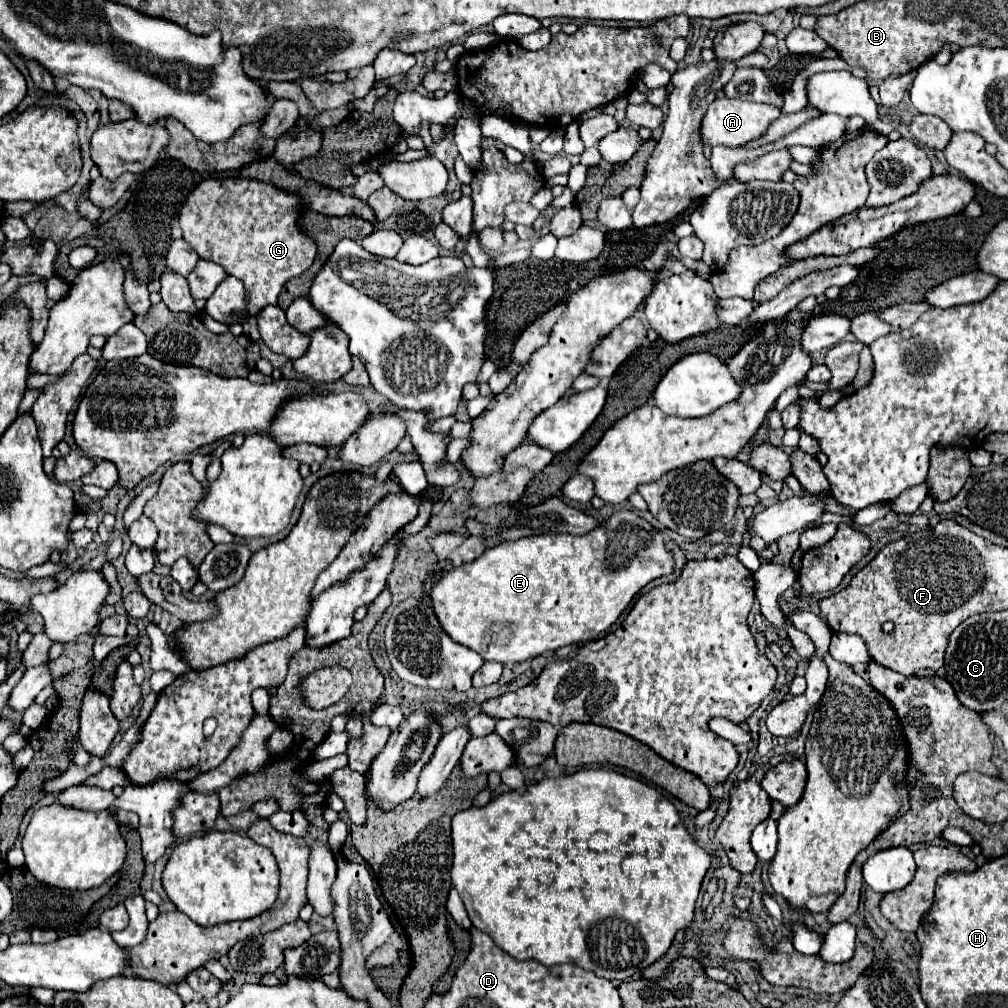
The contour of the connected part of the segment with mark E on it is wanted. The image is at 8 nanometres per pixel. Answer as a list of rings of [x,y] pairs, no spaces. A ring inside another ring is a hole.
[[[617,511],[613,513],[605,523],[597,525],[593,531],[589,531],[587,535],[581,535],[581,537],[575,537],[575,535],[537,535],[537,537],[523,537],[523,539],[517,539],[517,541],[507,541],[507,543],[499,543],[495,547],[489,547],[485,549],[485,553],[475,559],[473,563],[467,563],[467,565],[461,565],[457,567],[455,571],[449,571],[445,573],[433,587],[433,609],[441,621],[441,627],[445,629],[445,633],[477,651],[485,661],[499,661],[499,663],[517,663],[517,661],[525,661],[529,657],[537,657],[545,651],[555,651],[559,647],[565,647],[565,645],[571,645],[571,643],[589,643],[593,639],[597,639],[601,633],[605,633],[619,617],[621,613],[625,611],[625,607],[633,601],[633,597],[653,579],[659,579],[659,577],[669,577],[675,569],[675,559],[673,559],[673,553],[665,547],[665,541],[661,537],[661,533],[647,521],[643,519],[641,515],[637,515],[635,511]]]

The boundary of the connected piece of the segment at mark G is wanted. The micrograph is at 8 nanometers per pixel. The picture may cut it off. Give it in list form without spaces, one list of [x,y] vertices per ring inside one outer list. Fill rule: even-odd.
[[[205,179],[181,207],[179,225],[183,239],[205,261],[221,265],[227,275],[245,283],[249,315],[257,315],[267,305],[277,305],[283,285],[311,267],[317,247],[301,233],[297,217],[299,197],[273,185],[251,179]]]

